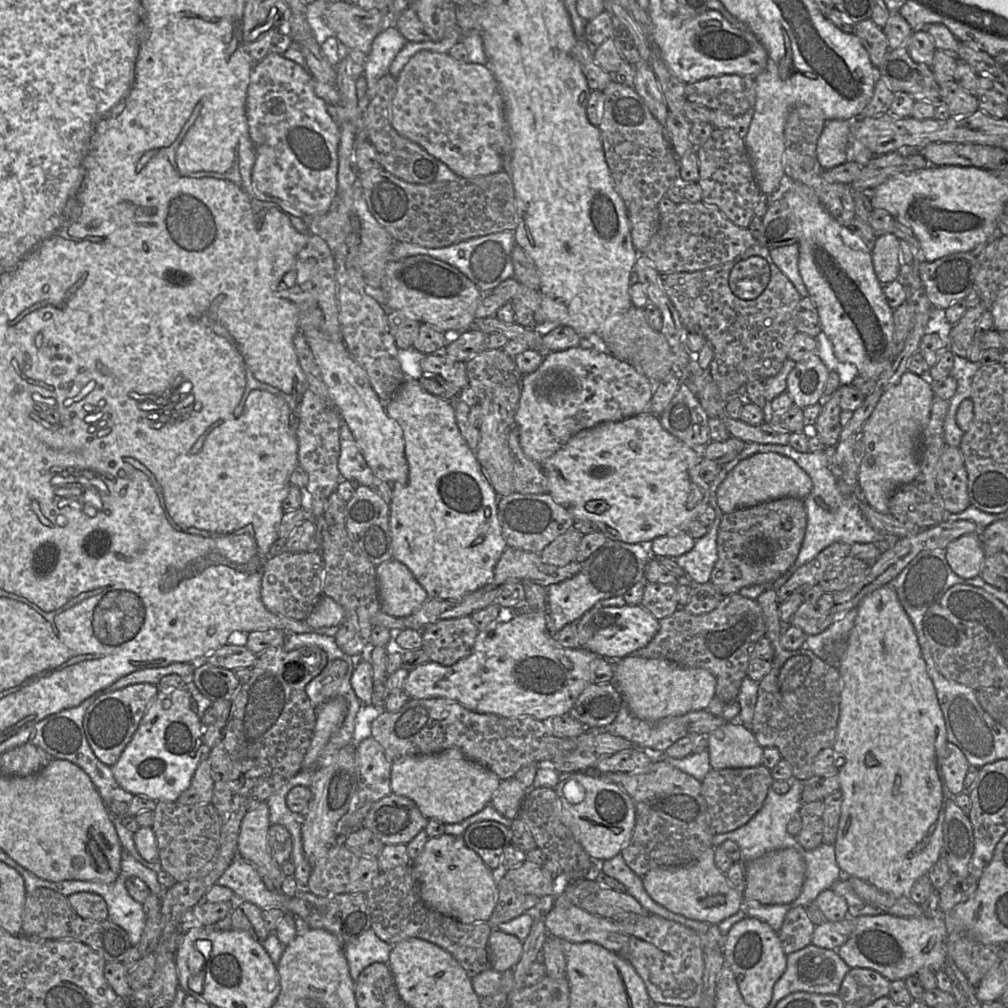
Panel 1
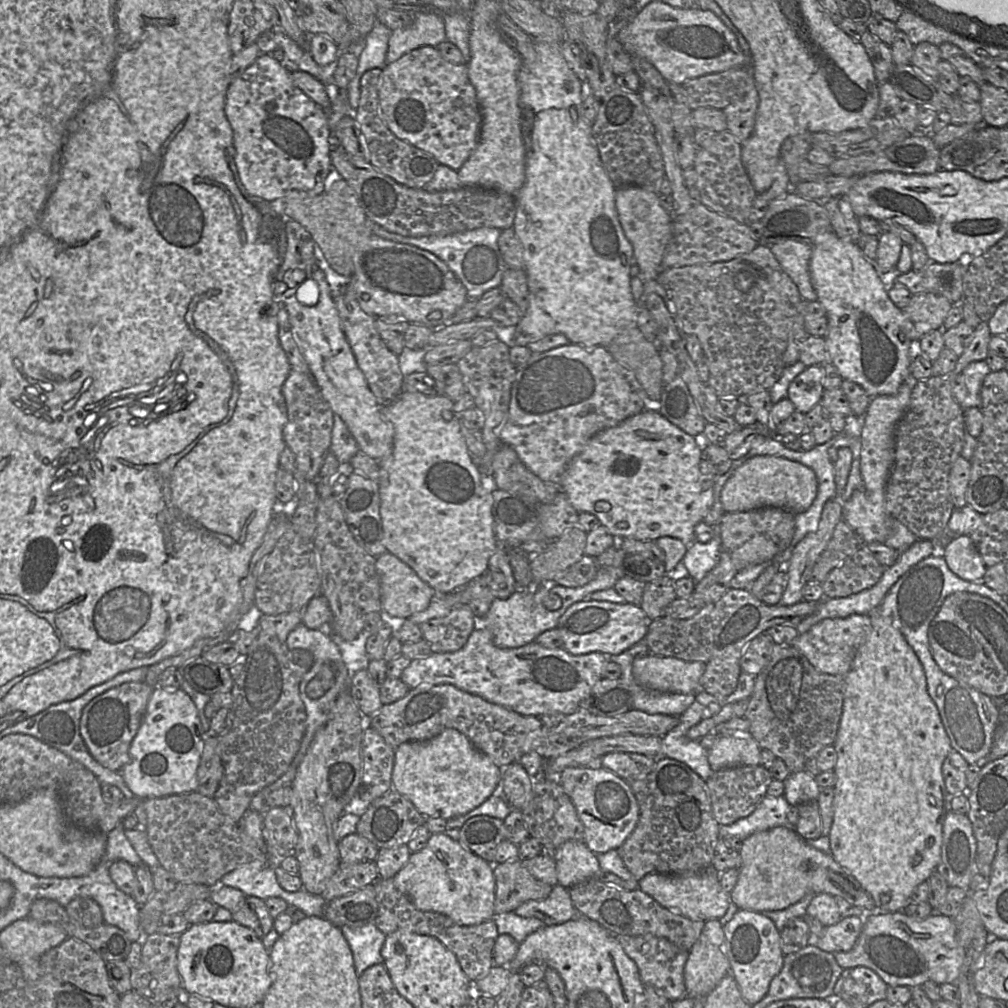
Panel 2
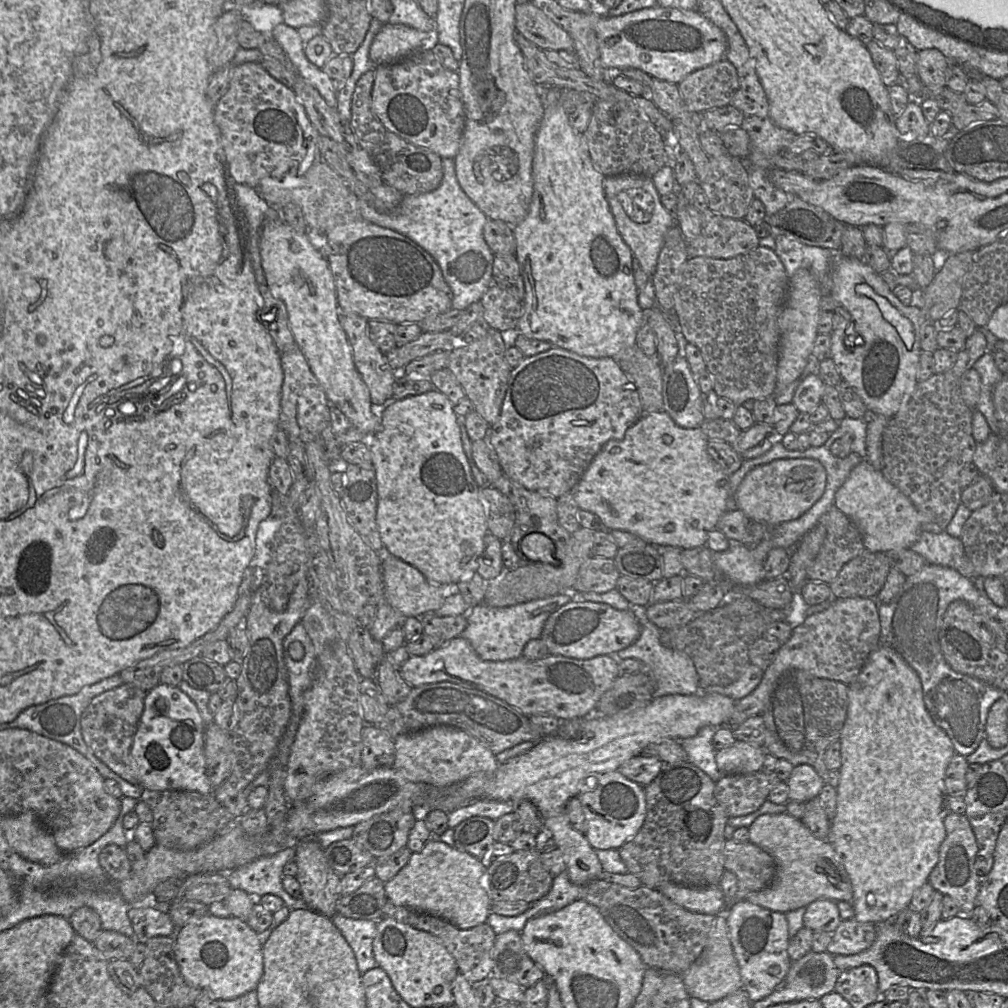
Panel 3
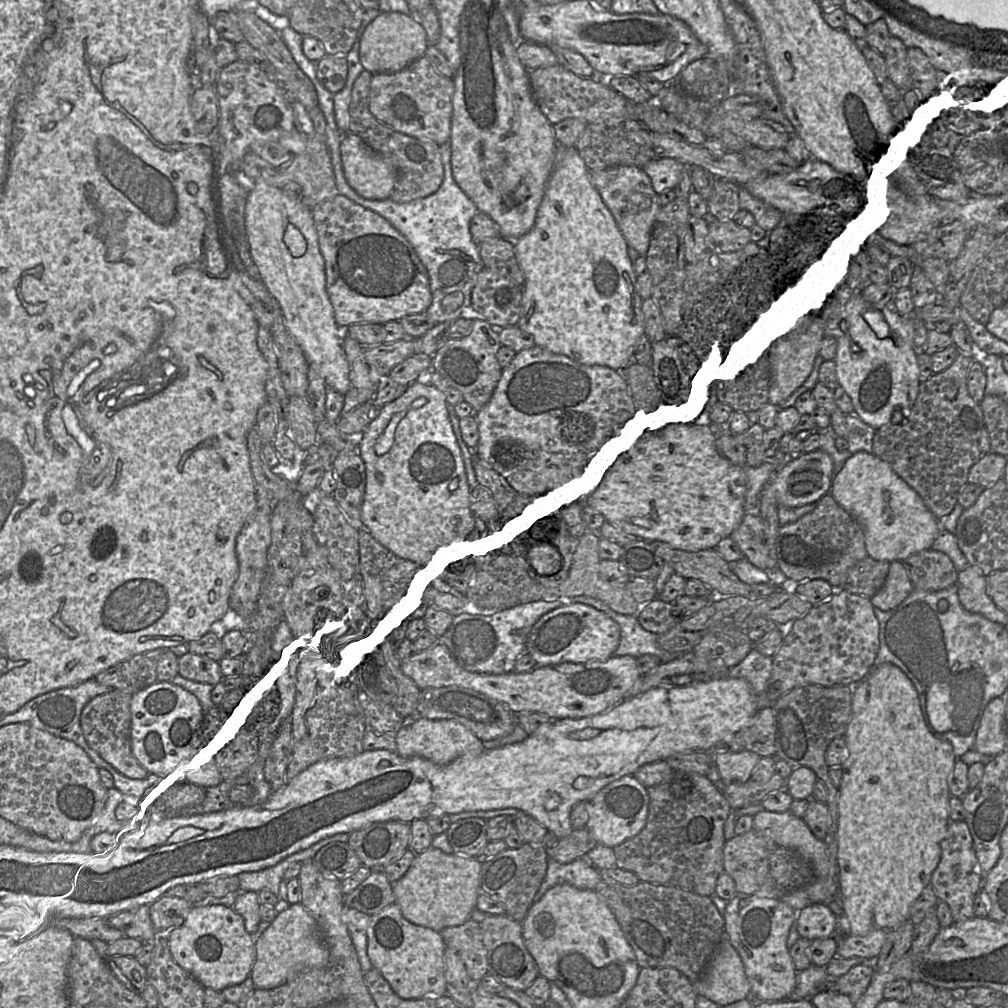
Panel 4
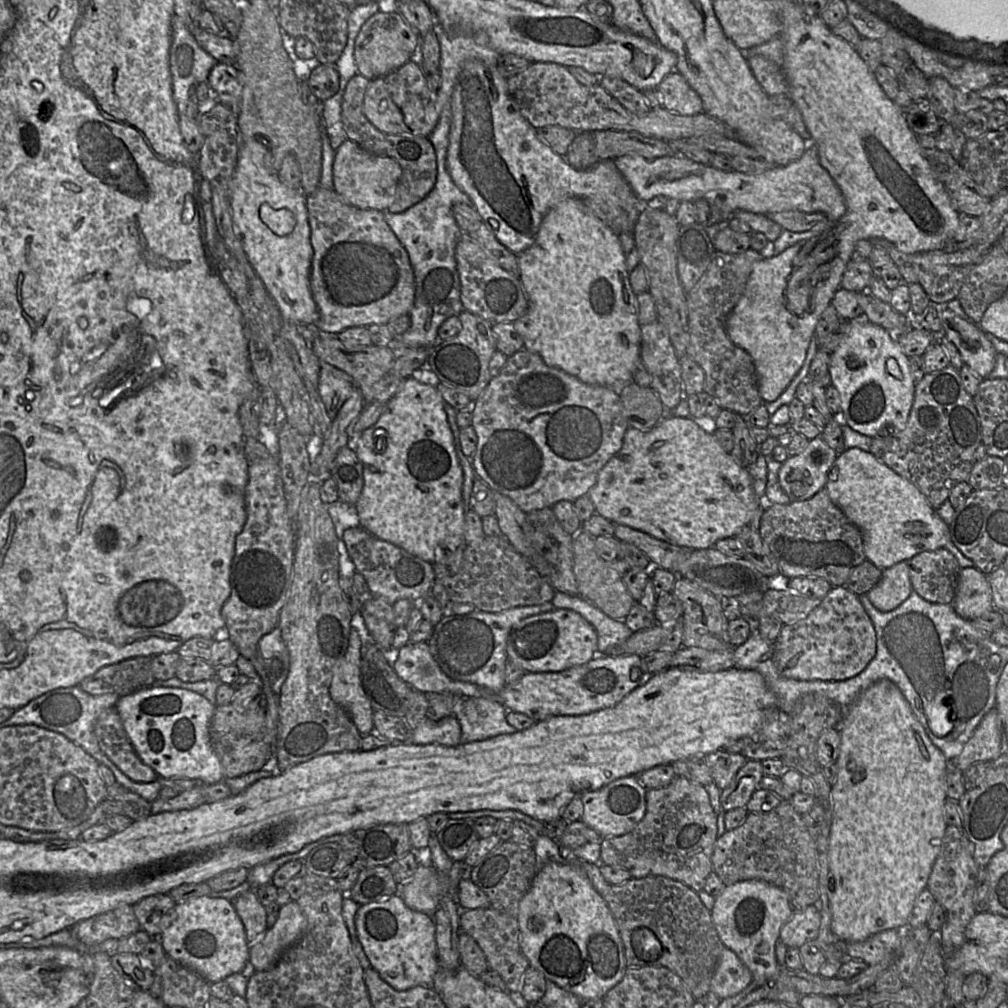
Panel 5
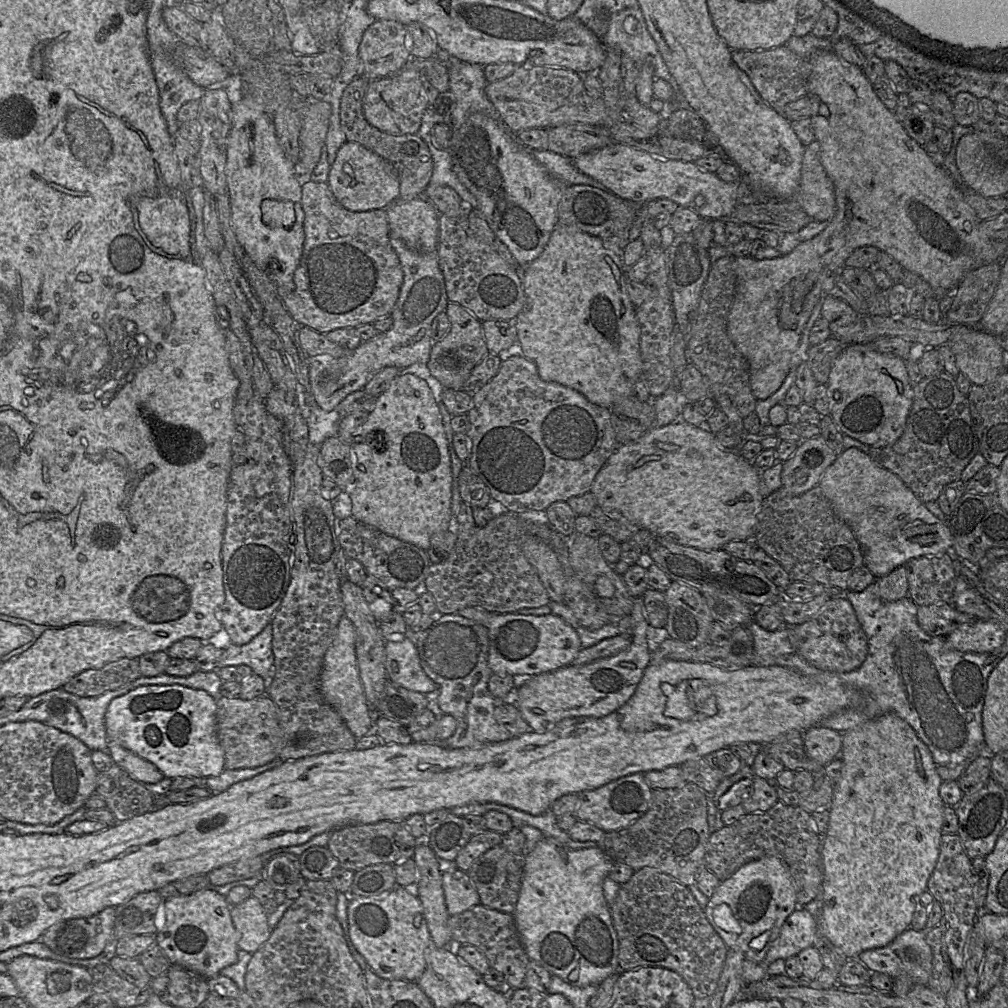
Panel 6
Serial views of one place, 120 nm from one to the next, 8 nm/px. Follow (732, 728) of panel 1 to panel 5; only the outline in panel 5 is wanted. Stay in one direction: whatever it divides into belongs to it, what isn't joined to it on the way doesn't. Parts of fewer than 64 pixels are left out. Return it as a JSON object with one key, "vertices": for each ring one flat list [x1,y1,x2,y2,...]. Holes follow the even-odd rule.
{"vertices":[[719,749,708,754,707,761,713,782,723,790,730,785,748,759,741,753,730,753,725,749]]}

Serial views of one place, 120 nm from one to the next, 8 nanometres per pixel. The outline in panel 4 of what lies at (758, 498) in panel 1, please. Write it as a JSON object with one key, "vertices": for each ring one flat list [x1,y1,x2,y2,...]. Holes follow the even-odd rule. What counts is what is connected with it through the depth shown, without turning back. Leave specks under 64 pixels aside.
{"vertices":[[820,449,802,453,796,459,786,460,777,469,772,479,763,487,760,497,774,497,777,506,790,508,815,503,831,490,832,475,833,460,829,454]]}

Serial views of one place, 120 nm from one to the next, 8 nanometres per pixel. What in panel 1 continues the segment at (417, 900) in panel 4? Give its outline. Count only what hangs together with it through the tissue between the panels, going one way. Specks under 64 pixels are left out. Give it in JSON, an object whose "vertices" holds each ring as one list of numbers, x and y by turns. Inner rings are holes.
{"vertices":[[444,833,429,838,423,851,411,861,411,866,419,885,420,897,428,908,466,924,489,921,497,902,497,877,500,872,492,871,475,851,466,846,462,836]]}

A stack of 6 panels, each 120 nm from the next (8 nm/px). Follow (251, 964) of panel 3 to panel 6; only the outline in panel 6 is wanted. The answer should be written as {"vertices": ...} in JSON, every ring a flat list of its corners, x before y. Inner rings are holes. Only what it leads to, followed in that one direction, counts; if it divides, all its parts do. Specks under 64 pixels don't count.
{"vertices":[[211,889,165,899,162,928,156,934,156,942,171,964,204,978,218,975,238,960,238,935,231,918,231,906,225,896]]}

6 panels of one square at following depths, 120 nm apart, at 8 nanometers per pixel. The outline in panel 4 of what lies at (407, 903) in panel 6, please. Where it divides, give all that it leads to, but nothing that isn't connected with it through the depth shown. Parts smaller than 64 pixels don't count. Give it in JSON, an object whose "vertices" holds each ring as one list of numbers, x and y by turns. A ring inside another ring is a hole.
{"vertices":[[393,903,370,916,367,928,367,955,373,968,389,983,393,992,405,1000,438,998,446,995,445,942,439,932,412,924]]}

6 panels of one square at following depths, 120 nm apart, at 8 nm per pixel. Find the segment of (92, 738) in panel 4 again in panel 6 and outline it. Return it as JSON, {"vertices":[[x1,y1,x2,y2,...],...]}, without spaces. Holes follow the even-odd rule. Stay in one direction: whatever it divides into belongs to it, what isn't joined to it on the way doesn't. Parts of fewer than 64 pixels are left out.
{"vertices":[[109,740,108,751,114,762,141,783,158,783,165,776,153,763,145,760,116,741]]}

